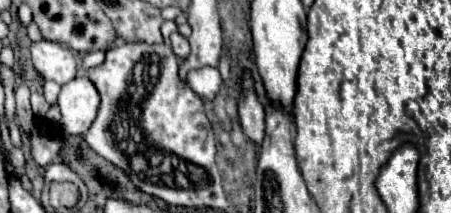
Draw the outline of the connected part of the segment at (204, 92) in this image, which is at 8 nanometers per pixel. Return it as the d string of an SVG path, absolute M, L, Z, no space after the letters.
M194 70L188 74L188 86L202 96L202 100L212 100L222 84L220 72L214 70Z

